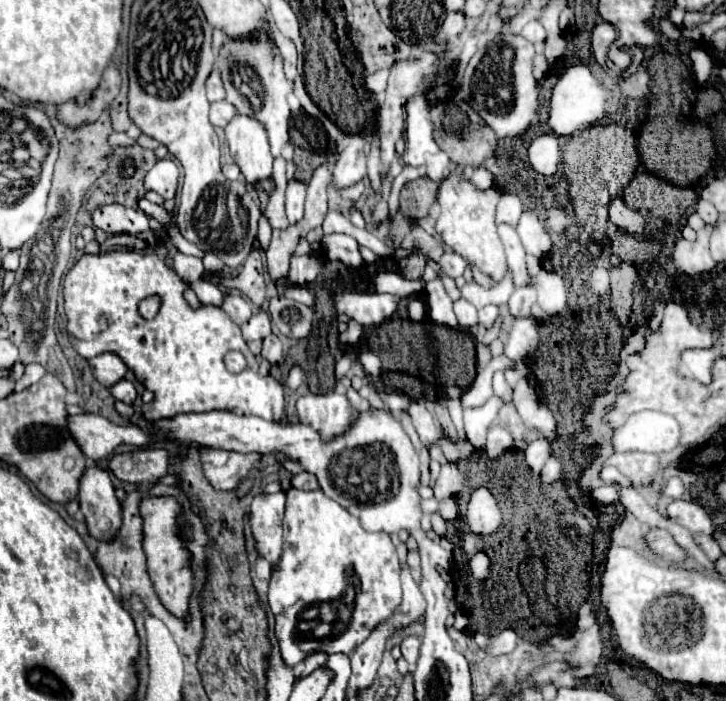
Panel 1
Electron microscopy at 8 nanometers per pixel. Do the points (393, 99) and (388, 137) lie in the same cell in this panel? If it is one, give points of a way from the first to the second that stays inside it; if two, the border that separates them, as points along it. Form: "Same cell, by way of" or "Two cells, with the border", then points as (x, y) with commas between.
Same cell, by way of (392, 137)

